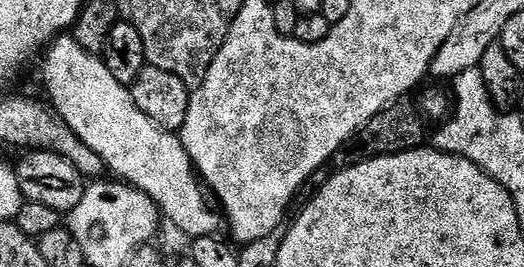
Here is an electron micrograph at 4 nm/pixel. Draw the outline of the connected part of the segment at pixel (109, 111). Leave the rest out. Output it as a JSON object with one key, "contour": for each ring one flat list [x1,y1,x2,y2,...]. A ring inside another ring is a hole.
{"contour":[[63,33,45,52,41,63,42,83,50,94,48,96,50,106,68,124,72,133,76,133,76,137,80,137,80,141,84,141,84,145,88,145,92,153,102,158,111,172,115,171,118,174,115,176,121,182,129,183,130,186,143,191,158,206,161,218,165,222,167,219,180,234,186,235,187,240,219,234,219,212,210,211,209,205,206,204,207,192,195,172,194,163,188,157,181,138,158,127,151,119,144,117,144,113,140,113,131,88,120,85,120,81,116,81,116,77,108,73,108,65,104,65,101,57,80,49,80,45,76,45,73,34]]}

